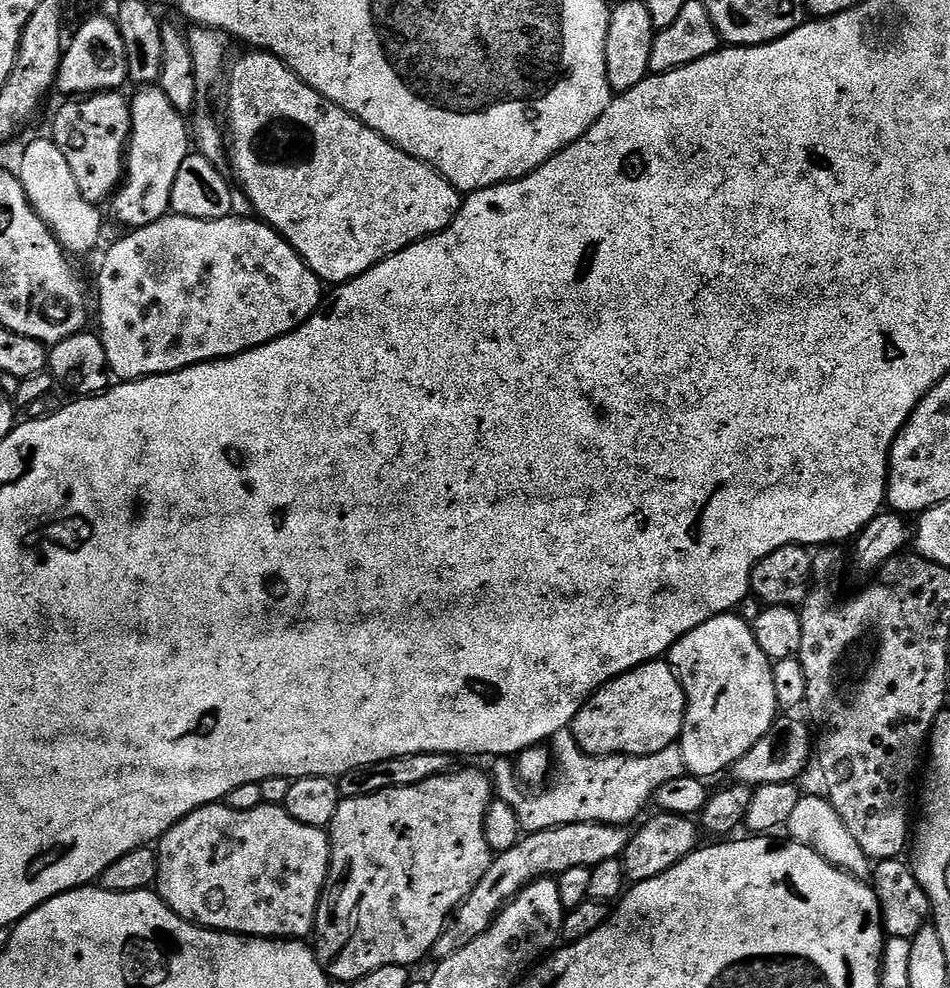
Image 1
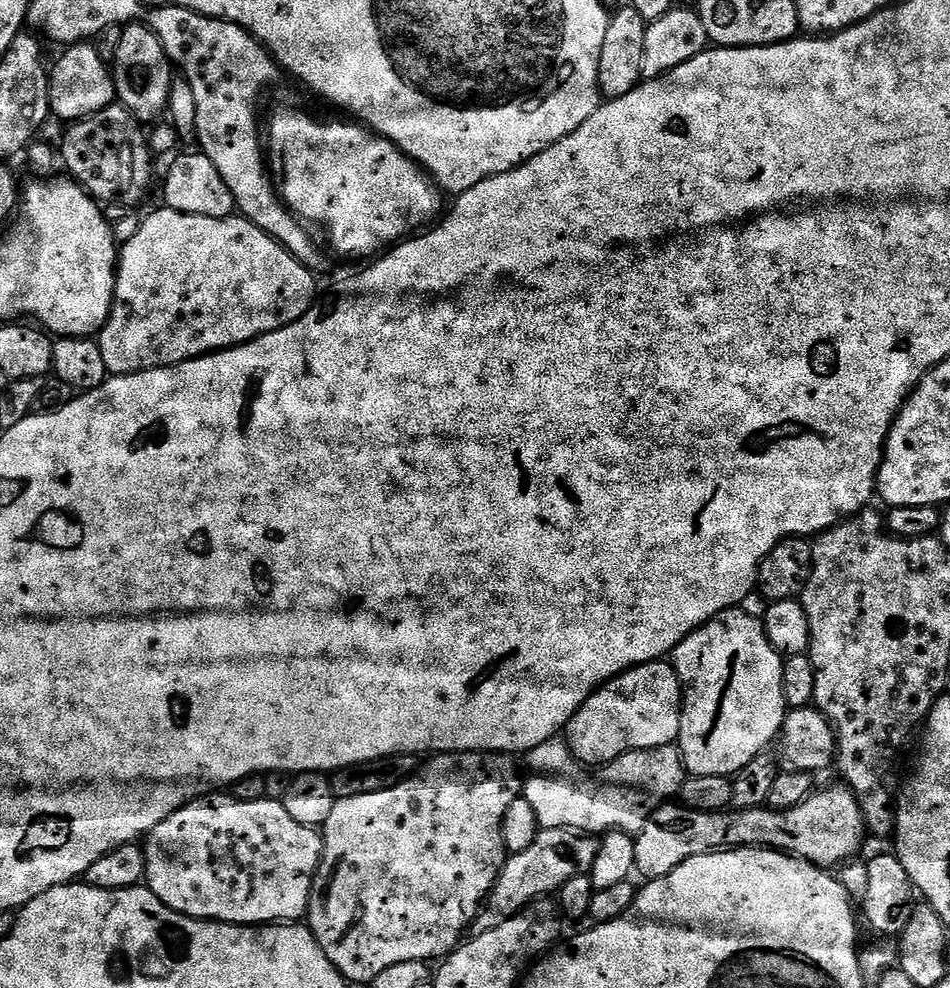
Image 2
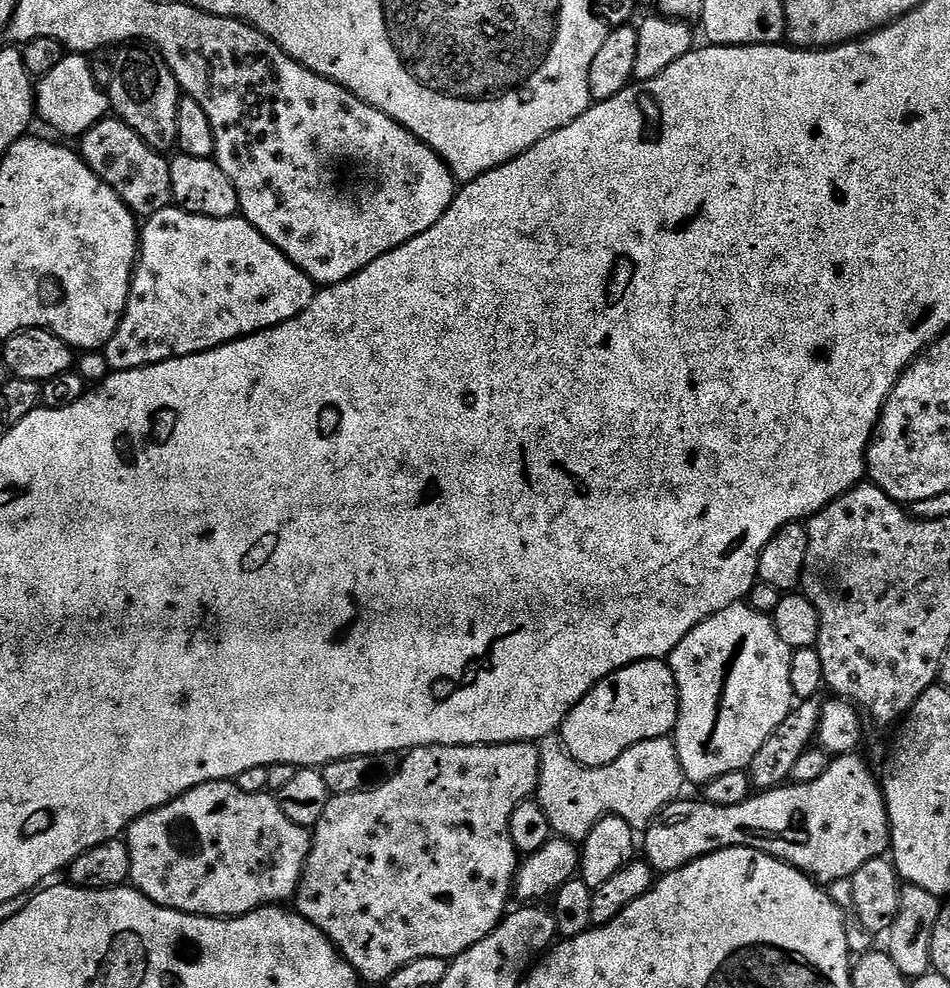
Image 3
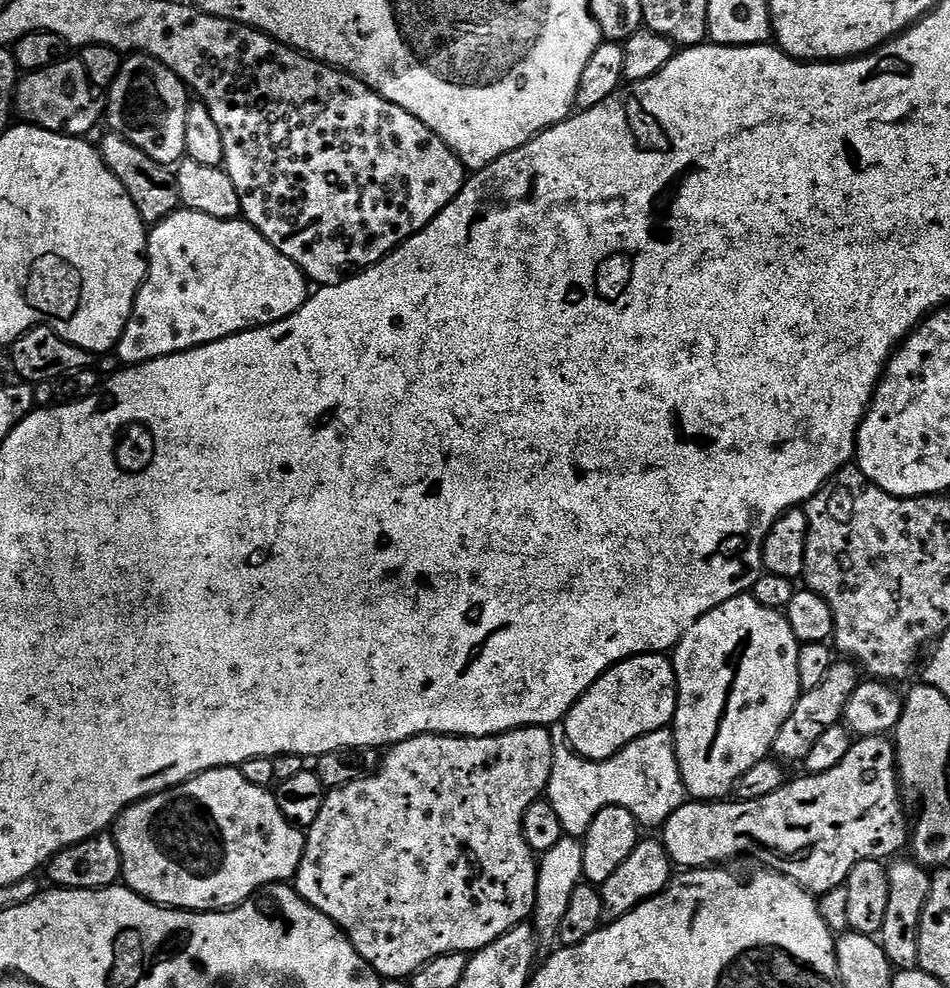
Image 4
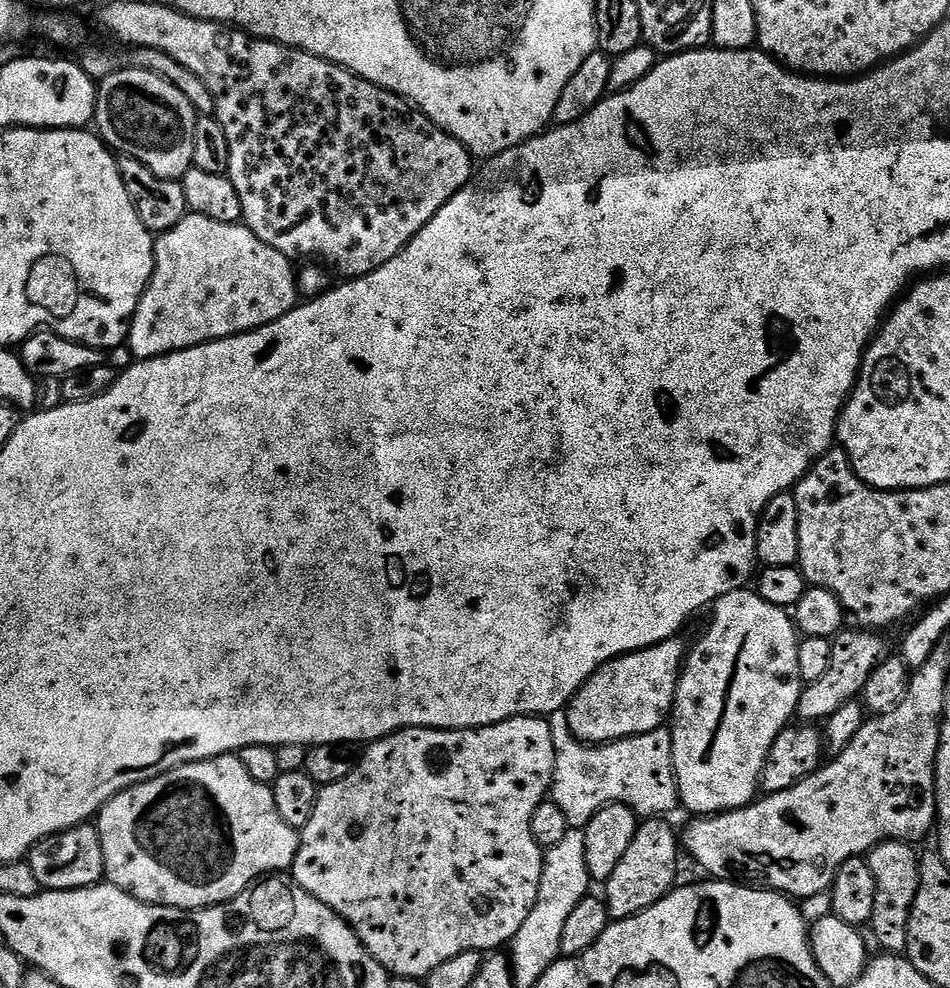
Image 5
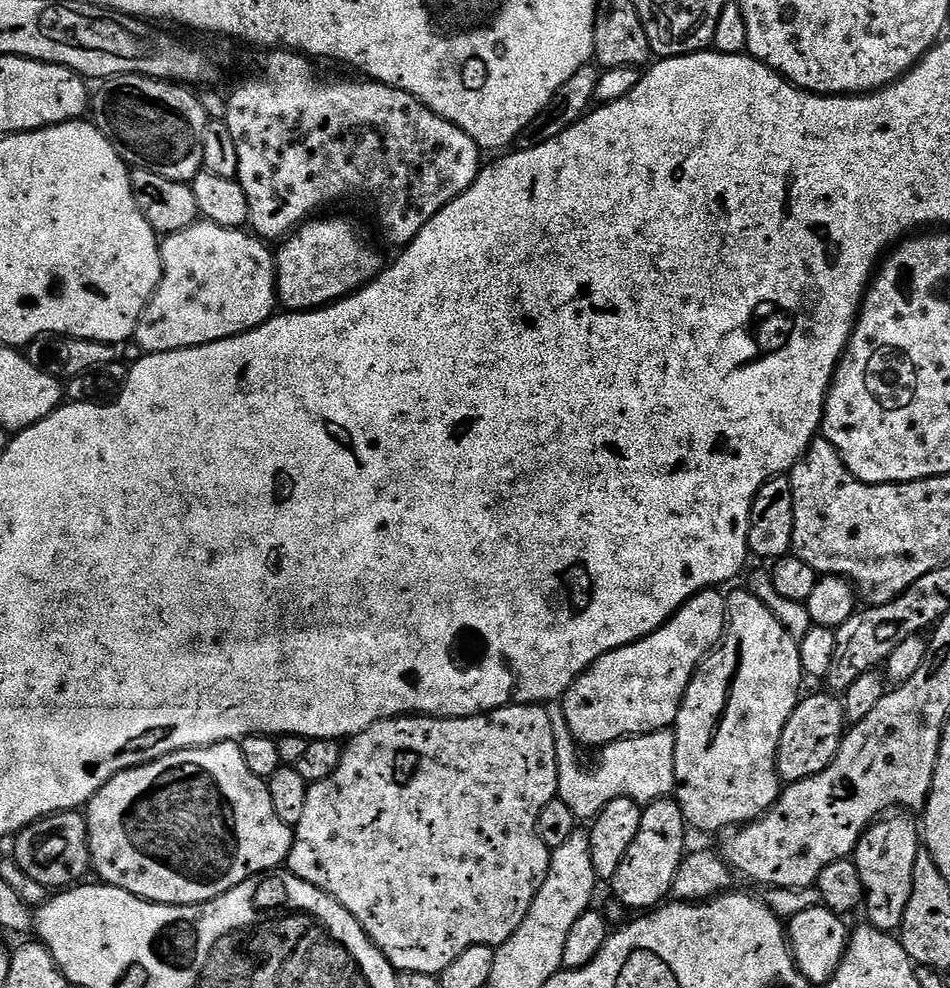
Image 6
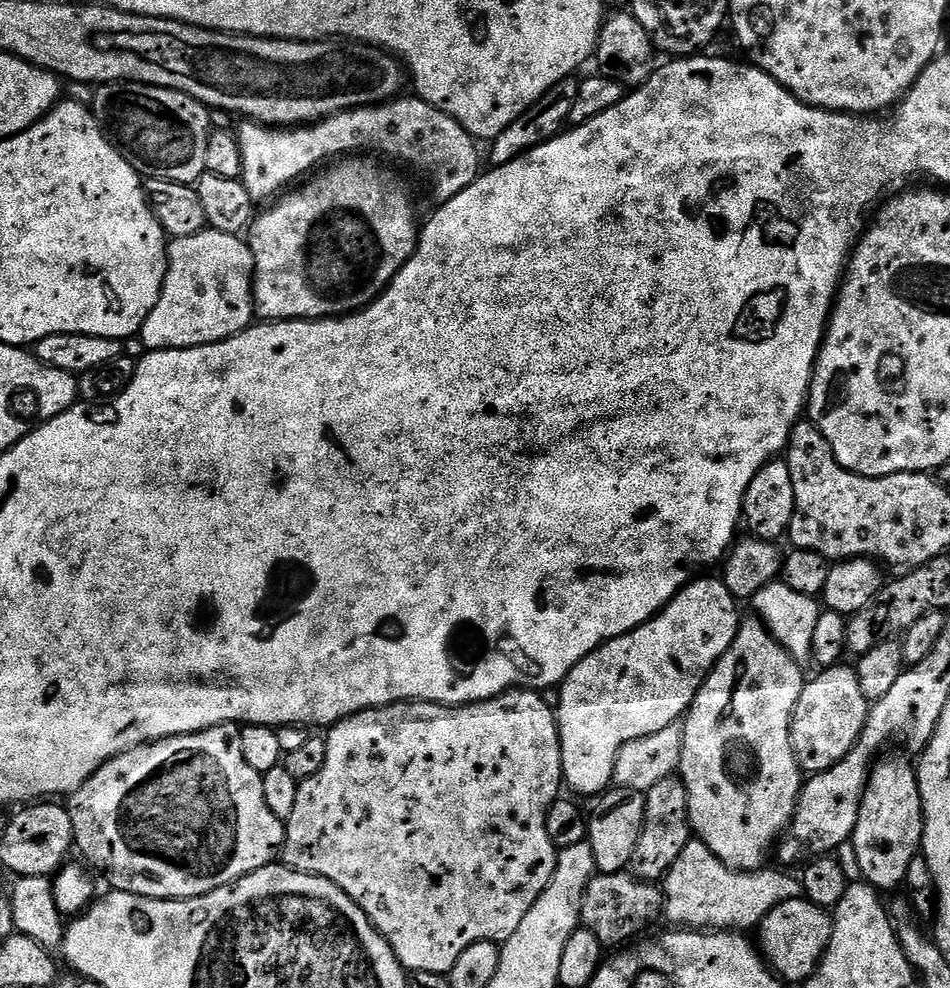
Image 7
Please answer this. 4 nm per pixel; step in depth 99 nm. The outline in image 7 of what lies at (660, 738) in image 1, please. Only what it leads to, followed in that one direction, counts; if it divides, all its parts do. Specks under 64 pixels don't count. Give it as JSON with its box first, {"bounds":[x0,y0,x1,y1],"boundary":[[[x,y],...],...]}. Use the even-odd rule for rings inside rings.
{"bounds":[555,579,742,798],"boundary":[[[700,579],[685,584],[653,620],[618,638],[607,640],[601,648],[582,658],[582,662],[578,662],[578,666],[574,666],[563,684],[559,685],[560,708],[558,704],[555,714],[560,730],[564,784],[572,787],[577,797],[596,798],[607,792],[612,784],[616,755],[622,746],[626,742],[634,742],[634,738],[658,734],[658,730],[666,730],[666,726],[677,723],[692,707],[712,668],[730,650],[742,623],[741,605],[723,579]]]}

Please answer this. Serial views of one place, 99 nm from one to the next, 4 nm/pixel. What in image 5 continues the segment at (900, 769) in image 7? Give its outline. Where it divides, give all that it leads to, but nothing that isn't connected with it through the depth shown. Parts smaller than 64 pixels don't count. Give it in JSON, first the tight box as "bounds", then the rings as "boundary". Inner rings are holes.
{"bounds":[866,840,920,954],"boundary":[[[885,840],[866,856],[870,870],[874,870],[874,882],[878,886],[870,931],[884,947],[881,949],[888,954],[904,954],[908,951],[910,916],[920,881],[920,856],[912,848],[915,847],[911,843],[902,840]]]}

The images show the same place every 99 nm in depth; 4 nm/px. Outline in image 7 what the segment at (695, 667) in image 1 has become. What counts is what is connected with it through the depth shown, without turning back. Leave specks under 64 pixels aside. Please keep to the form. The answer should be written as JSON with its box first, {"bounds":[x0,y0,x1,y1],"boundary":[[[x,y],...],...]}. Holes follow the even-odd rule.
{"bounds":[678,619,806,872],"boundary":[[[745,619],[740,625],[738,634],[730,646],[728,653],[719,660],[712,668],[711,674],[704,680],[704,685],[698,690],[694,698],[692,707],[686,713],[683,721],[684,741],[682,742],[682,758],[678,769],[679,779],[684,781],[688,791],[688,820],[692,823],[693,833],[705,844],[705,846],[719,858],[727,868],[735,868],[738,872],[754,872],[765,867],[769,863],[768,851],[772,847],[777,847],[776,839],[780,835],[789,831],[792,816],[796,813],[796,803],[800,800],[800,790],[802,787],[802,769],[796,760],[796,755],[792,749],[792,739],[790,730],[792,729],[792,715],[794,706],[798,706],[798,698],[802,694],[806,683],[806,676],[803,676],[801,665],[792,659],[787,649],[783,647],[772,636],[764,624],[759,619]]]}

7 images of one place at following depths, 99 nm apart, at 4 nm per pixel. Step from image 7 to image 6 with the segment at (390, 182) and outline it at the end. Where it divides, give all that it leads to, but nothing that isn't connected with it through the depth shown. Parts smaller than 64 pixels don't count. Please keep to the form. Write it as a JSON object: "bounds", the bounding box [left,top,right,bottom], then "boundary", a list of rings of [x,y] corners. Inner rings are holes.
{"bounds":[275,214,386,312],"boundary":[[[336,214],[300,225],[275,249],[276,295],[288,312],[311,312],[335,304],[371,284],[385,267],[386,260],[368,245],[354,221],[332,215]]]}

